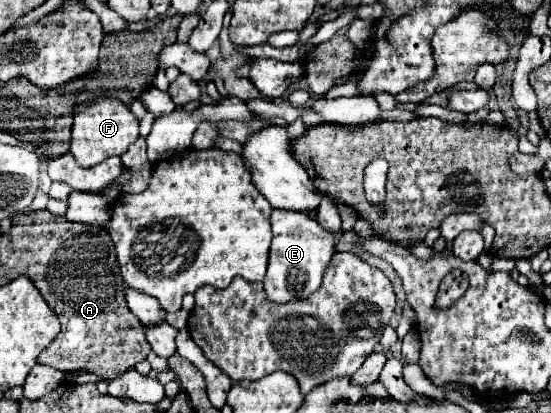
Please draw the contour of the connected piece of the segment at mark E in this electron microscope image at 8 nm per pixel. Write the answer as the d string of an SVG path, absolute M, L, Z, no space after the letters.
M273 209L271 227L273 227L273 243L269 253L269 269L263 281L265 295L275 305L307 299L321 287L327 263L335 253L335 241L315 219L299 211Z

